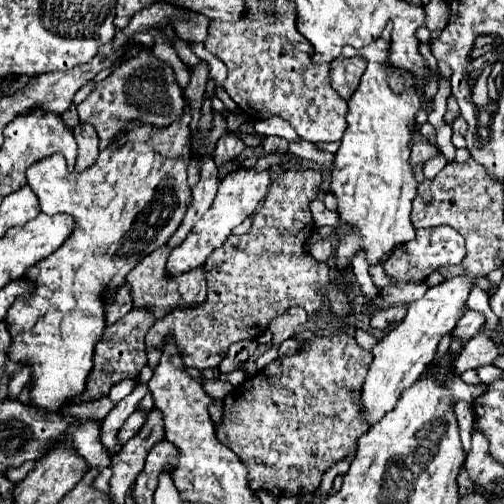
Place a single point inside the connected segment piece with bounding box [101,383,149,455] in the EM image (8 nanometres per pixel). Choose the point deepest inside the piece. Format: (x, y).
(119, 413)

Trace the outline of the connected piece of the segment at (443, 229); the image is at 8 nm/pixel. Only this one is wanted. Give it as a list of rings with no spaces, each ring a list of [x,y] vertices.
[[[441,225],[431,229],[417,229],[417,237],[405,243],[403,247],[397,247],[393,255],[383,263],[385,273],[391,275],[397,281],[397,285],[385,287],[381,295],[389,305],[401,305],[401,303],[411,303],[415,299],[421,299],[421,295],[427,291],[423,279],[441,265],[457,265],[463,257],[465,257],[465,243],[453,227]]]

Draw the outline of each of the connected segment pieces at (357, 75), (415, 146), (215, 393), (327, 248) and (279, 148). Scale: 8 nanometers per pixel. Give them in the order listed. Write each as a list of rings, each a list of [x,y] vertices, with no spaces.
[[[337,57],[331,61],[331,85],[333,89],[343,97],[343,99],[349,99],[355,89],[359,87],[359,81],[361,81],[361,75],[365,71],[367,63],[363,57]]]
[[[417,133],[411,143],[411,167],[423,165],[429,157],[433,157],[437,153],[439,153],[439,149],[435,145],[431,145],[421,133]]]
[[[209,379],[203,383],[203,387],[211,397],[217,397],[217,399],[223,399],[233,389],[229,381],[221,381],[221,379]]]
[[[317,241],[309,247],[309,253],[315,257],[315,261],[325,263],[333,255],[333,245],[329,241]]]
[[[269,136],[263,143],[263,151],[266,154],[288,152],[288,142],[277,136]]]

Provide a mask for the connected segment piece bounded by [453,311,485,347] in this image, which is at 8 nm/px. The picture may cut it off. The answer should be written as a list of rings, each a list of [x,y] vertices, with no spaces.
[[[467,311],[467,313],[459,319],[457,327],[453,329],[453,335],[459,339],[461,347],[465,347],[465,345],[469,343],[469,339],[483,327],[483,323],[485,323],[483,315],[481,315],[481,313],[475,313],[475,311]]]

